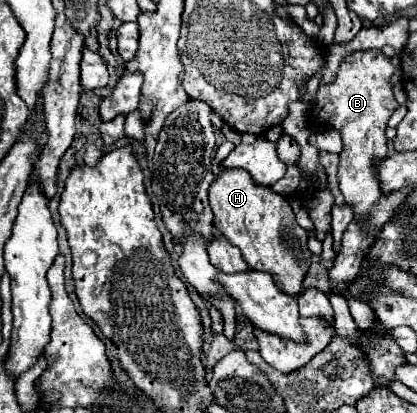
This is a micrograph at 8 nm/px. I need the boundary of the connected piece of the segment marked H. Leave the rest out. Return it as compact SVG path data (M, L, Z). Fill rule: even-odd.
M219 165L219 175L209 187L209 205L215 215L215 219L213 219L215 227L219 229L219 233L223 237L227 237L227 241L231 245L239 247L245 263L255 271L267 271L283 293L297 295L301 289L303 277L309 269L311 253L307 249L307 231L303 227L299 227L299 223L295 221L295 213L293 213L289 201L283 195L275 193L271 187L257 185L245 169L223 169L223 165Z

